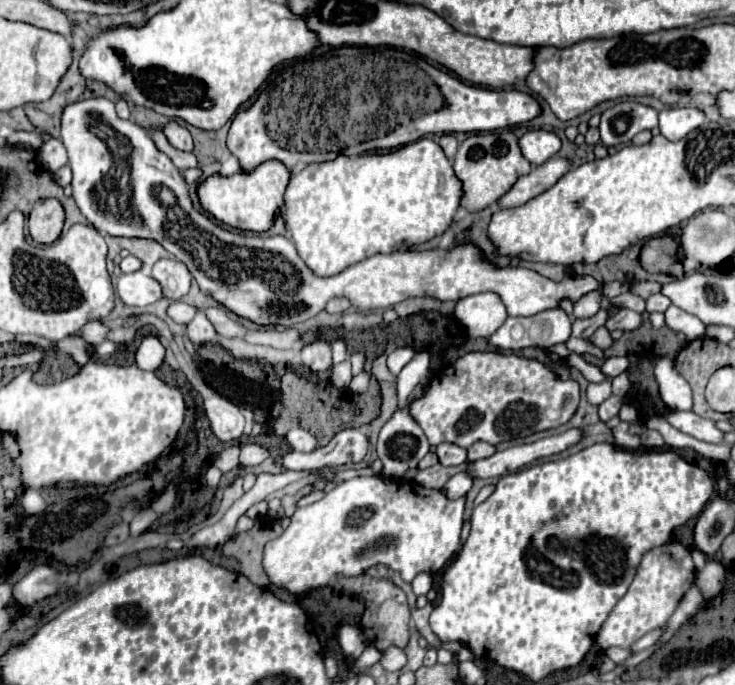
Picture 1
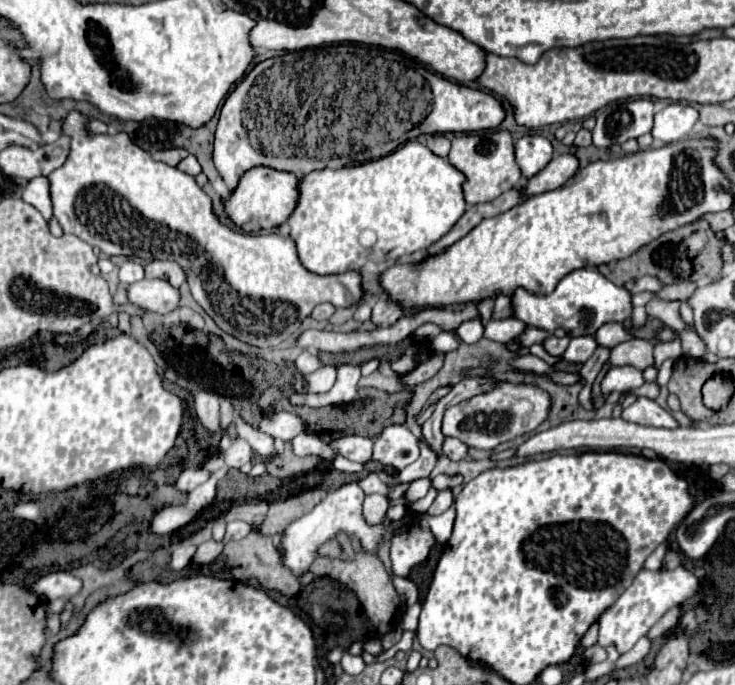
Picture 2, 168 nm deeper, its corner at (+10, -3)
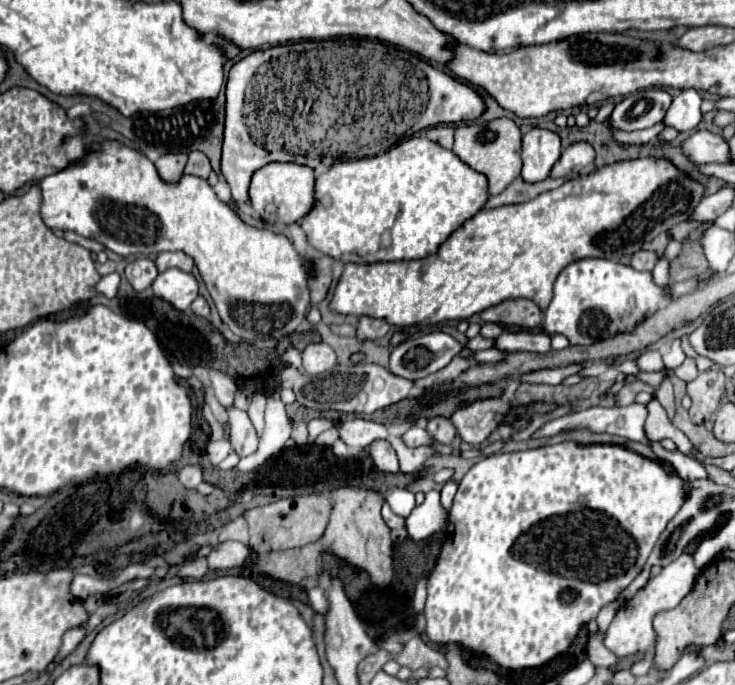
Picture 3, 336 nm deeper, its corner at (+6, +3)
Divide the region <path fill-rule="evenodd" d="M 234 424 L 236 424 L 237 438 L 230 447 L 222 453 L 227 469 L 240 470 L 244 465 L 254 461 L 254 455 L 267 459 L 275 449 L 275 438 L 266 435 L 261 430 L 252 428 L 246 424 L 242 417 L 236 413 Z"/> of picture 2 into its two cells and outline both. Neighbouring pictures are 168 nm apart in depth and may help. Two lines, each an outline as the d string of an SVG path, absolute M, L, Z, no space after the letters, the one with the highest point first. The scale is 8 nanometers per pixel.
M236 413L234 424L236 424L236 433L242 439L246 439L248 445L252 447L253 455L257 456L259 453L259 458L267 459L273 453L275 449L275 438L271 437L271 435L266 435L261 432L261 430L252 428L248 424L246 424L242 417Z
M235 438L230 447L222 453L227 469L240 470L244 465L254 461L252 447L246 439Z

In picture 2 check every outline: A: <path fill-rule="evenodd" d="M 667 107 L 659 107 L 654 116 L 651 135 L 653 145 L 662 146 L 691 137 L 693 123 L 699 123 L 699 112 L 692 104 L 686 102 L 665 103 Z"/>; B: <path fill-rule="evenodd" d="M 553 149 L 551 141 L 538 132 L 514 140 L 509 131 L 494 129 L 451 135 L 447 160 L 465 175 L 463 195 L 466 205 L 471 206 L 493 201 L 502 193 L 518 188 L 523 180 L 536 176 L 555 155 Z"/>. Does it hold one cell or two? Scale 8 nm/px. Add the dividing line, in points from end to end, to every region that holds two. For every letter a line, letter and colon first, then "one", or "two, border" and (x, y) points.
A: one
B: two, border (515, 140), (513, 142), (513, 155), (523, 179)

